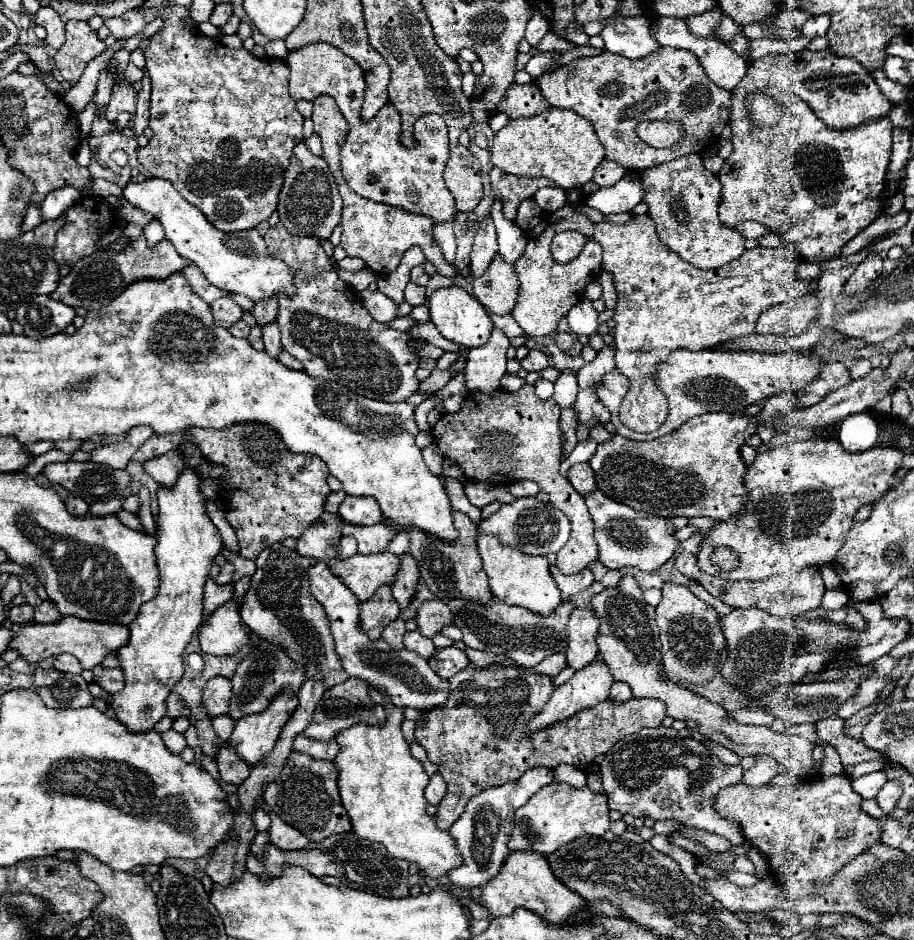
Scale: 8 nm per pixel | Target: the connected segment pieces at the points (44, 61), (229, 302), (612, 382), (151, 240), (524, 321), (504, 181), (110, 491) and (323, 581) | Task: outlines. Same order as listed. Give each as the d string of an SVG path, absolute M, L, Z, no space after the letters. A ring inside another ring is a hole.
M17 43L17 45L13 45L9 51L11 51L11 53L17 53L17 51L26 53L29 56L30 61L40 72L43 72L44 74L52 74L52 68L48 61L48 54L43 47L35 44L19 45L19 43Z
M229 297L217 299L215 303L211 303L211 311L213 311L215 323L225 329L229 329L233 323L237 323L243 317L243 309Z
M679 349L671 353L669 359L659 365L657 375L659 375L659 385L669 399L669 415L667 415L667 421L653 433L635 433L619 421L619 405L625 393L629 391L629 379L623 377L619 369L613 369L613 373L607 373L597 385L597 395L603 401L603 405L611 411L611 423L615 425L621 437L635 439L635 441L653 441L661 435L667 435L679 429L691 417L711 413L711 411L737 413L761 399L767 399L779 393L795 393L819 377L819 355L815 351L751 353L751 351L721 351L721 349L719 351Z
M157 219L143 227L143 235L145 235L145 239L147 239L147 245L149 245L149 247L153 247L153 245L161 243L161 239L165 239L165 233L163 233L161 223L159 223Z
M567 203L561 209L557 209L555 213L547 215L531 231L525 253L515 263L515 269L517 269L517 275L519 275L519 281L521 281L521 289L519 289L517 305L511 313L513 319L519 323L519 327L525 331L525 335L545 337L545 335L555 333L561 319L569 313L569 309L583 299L583 291L585 291L587 283L591 283L599 277L599 273L601 273L601 245L593 239L593 229L595 229L595 223L589 217L575 211ZM559 231L577 231L577 233L587 237L587 243L585 243L583 251L573 261L569 261L565 265L553 261L551 249L549 249L551 239Z
M497 167L491 171L491 187L503 199L503 215L513 221L517 217L517 207L523 199L533 197L539 187L555 187L549 179L529 179L529 177L513 177Z
M93 461L51 463L43 473L51 483L63 485L69 493L83 497L89 505L123 497L131 483L131 475L125 469L109 469L107 465Z
M317 563L309 569L309 583L311 593L315 599L325 607L327 619L331 623L331 633L335 639L335 651L343 663L347 675L367 681L371 687L379 689L379 693L387 695L395 707L413 707L417 711L429 711L433 707L445 705L449 699L449 681L441 679L423 657L417 653L401 649L391 649L383 639L371 641L365 633L361 633L361 619L359 619L359 599L357 595L339 579L335 577L325 563Z

